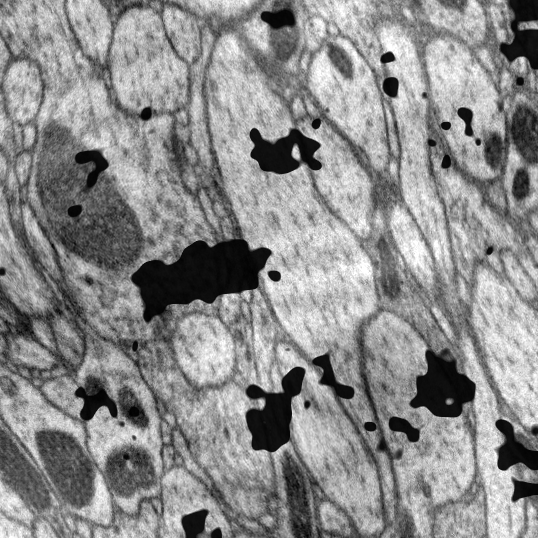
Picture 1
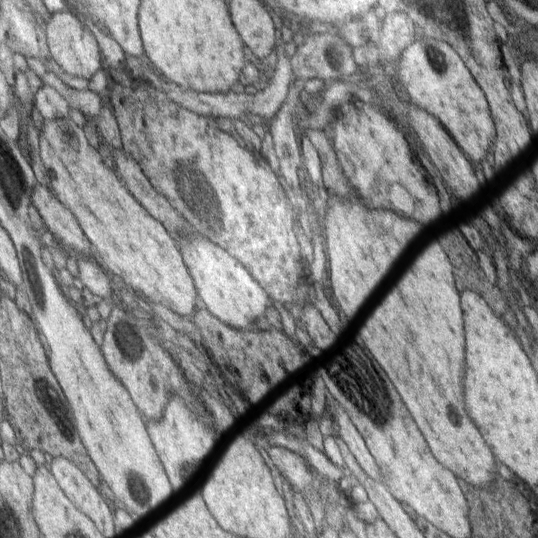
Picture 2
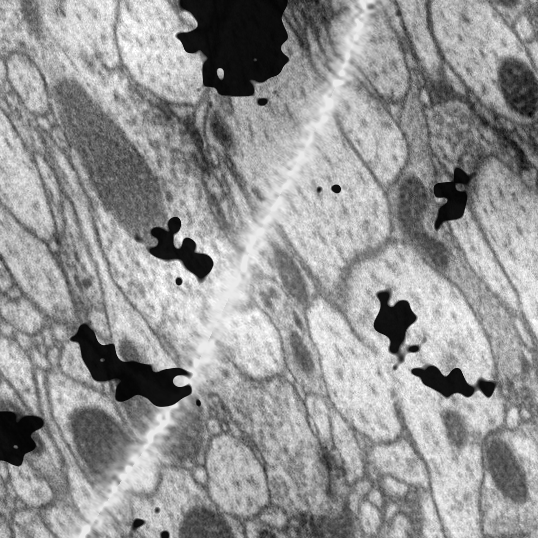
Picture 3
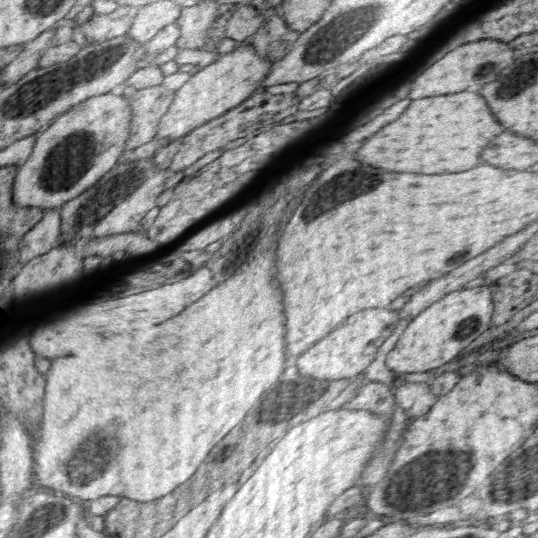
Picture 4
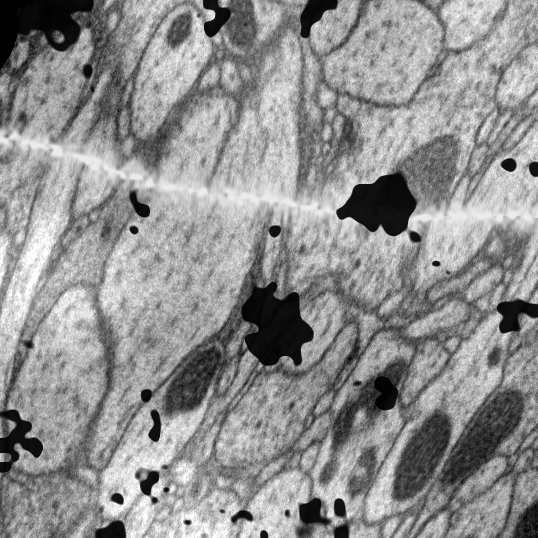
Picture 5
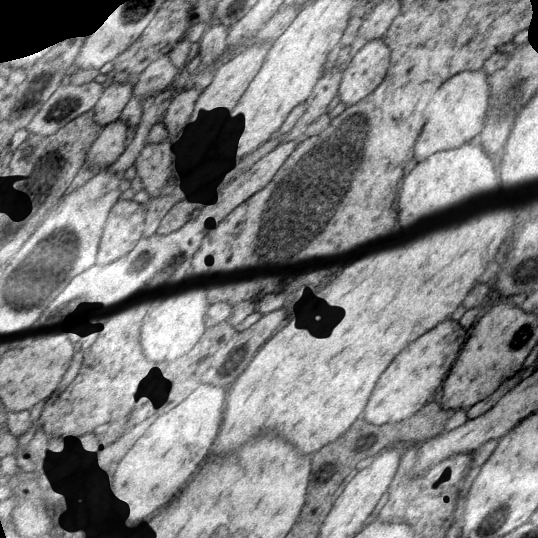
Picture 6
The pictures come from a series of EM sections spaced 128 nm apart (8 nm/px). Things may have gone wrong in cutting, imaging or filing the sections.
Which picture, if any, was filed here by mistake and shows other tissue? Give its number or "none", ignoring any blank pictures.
none

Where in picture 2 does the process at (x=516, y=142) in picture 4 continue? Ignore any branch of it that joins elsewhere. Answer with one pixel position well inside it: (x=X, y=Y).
(x=253, y=20)

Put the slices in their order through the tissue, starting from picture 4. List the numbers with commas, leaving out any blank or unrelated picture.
4, 3, 6, 1, 5, 2

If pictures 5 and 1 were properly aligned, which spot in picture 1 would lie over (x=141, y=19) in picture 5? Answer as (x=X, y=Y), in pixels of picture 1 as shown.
(x=380, y=47)

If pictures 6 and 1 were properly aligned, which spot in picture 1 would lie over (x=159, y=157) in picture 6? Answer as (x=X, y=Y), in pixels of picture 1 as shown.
(x=17, y=350)

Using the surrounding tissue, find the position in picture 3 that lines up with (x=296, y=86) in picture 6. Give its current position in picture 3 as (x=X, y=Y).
(x=11, y=148)

